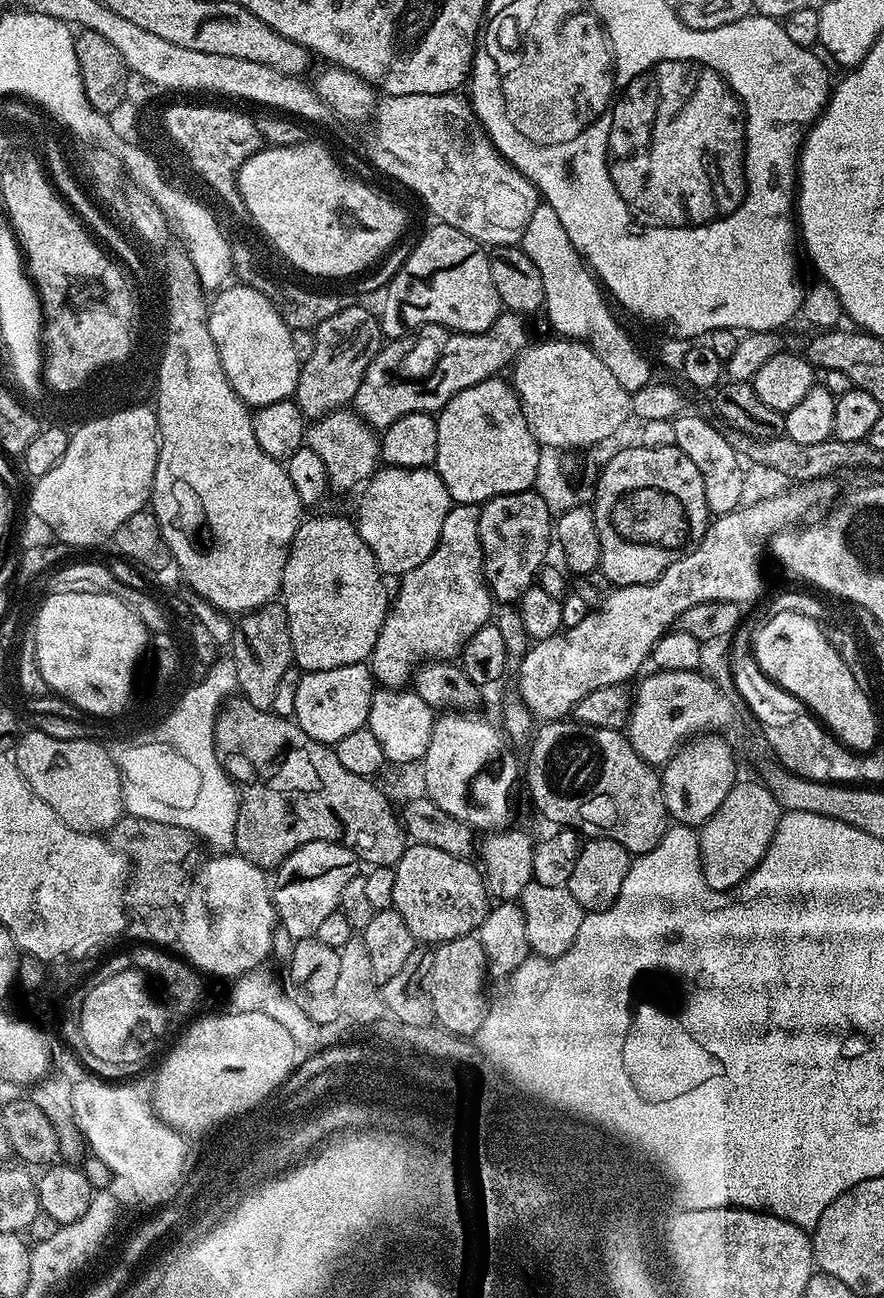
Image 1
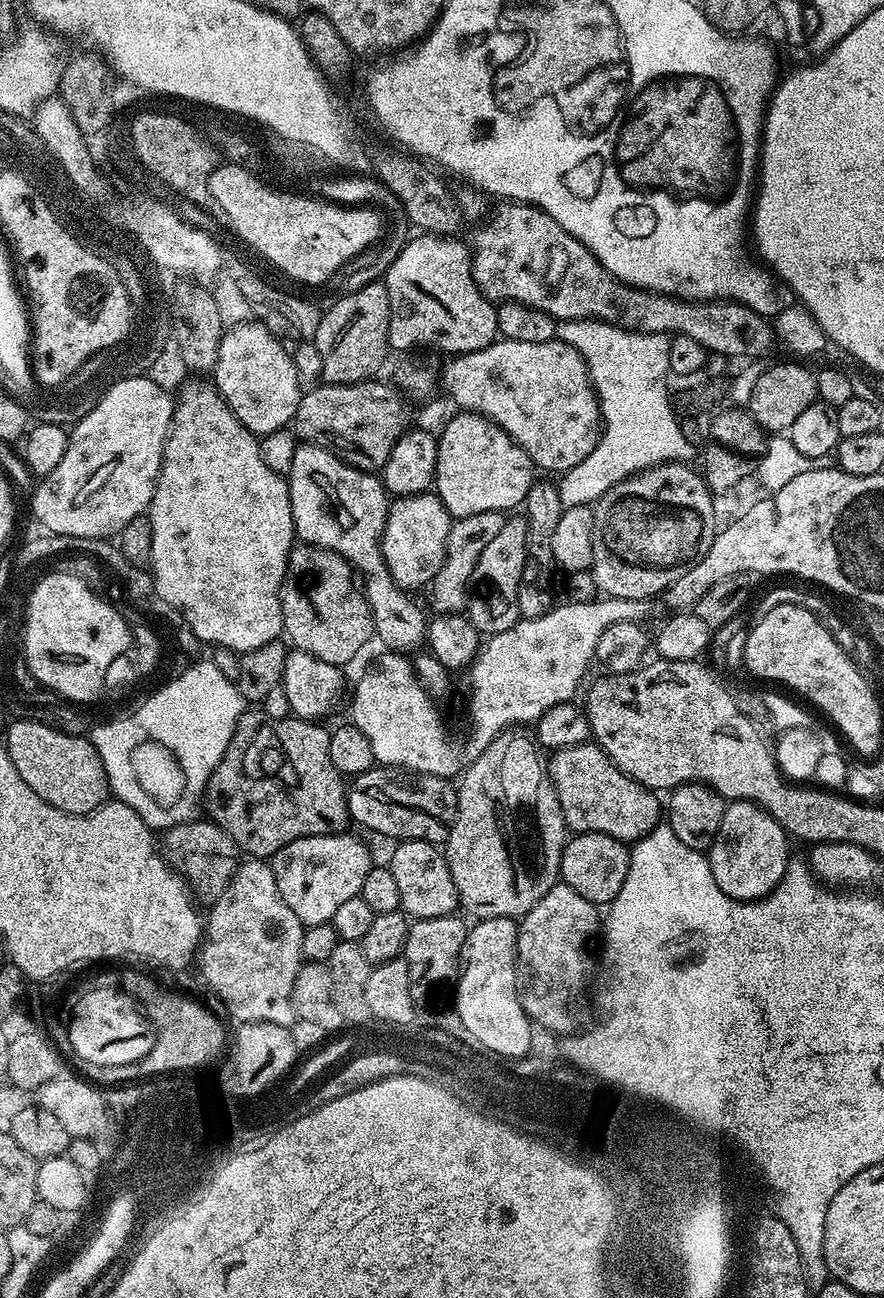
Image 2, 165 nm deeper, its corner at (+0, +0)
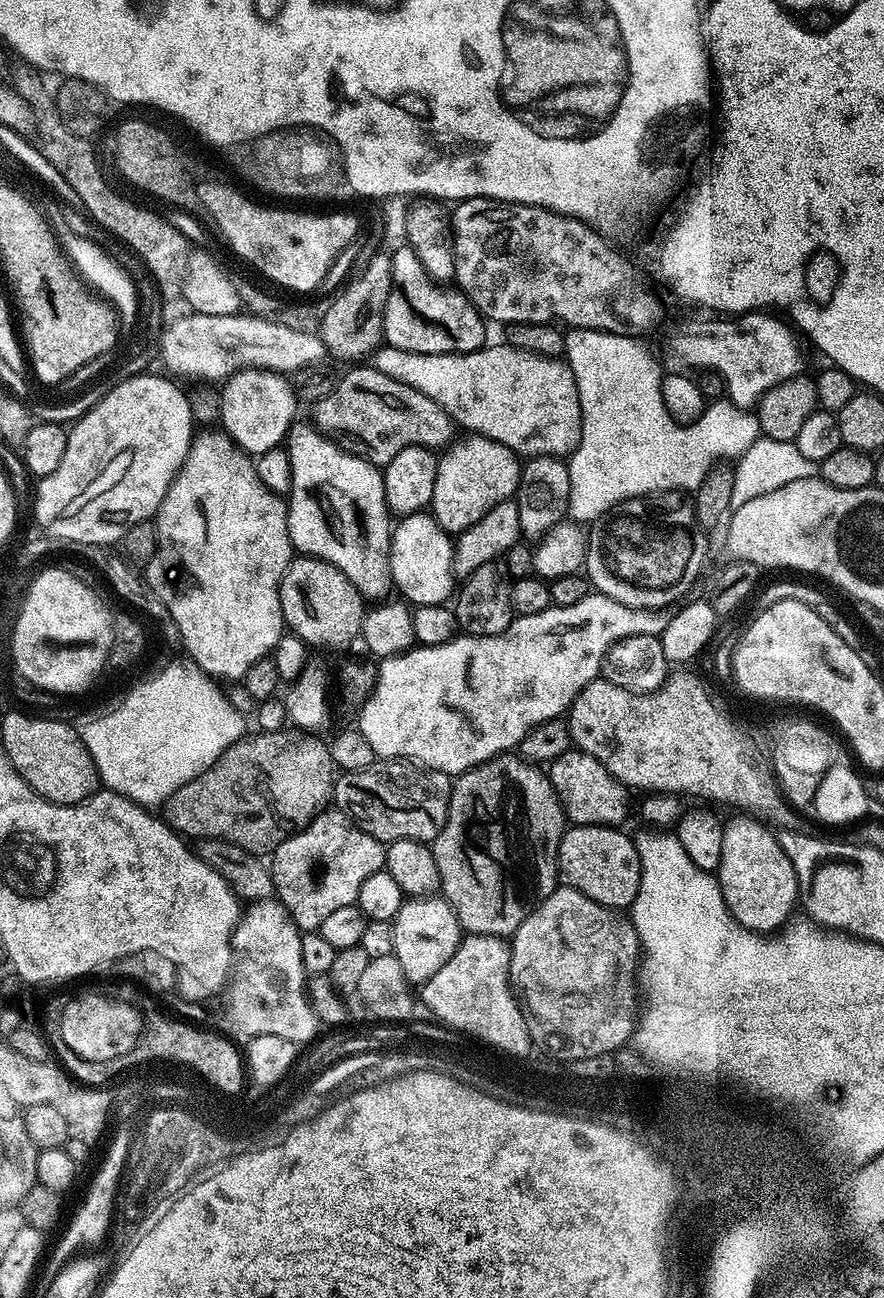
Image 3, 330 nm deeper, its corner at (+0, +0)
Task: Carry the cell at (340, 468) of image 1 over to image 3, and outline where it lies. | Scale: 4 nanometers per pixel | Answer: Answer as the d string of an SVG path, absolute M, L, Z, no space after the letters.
M371 366L341 375L336 389L318 401L314 412L315 427L341 448L377 466L389 464L394 454L410 446L440 450L454 440L454 421L445 408L426 398L426 394L402 382L394 382L394 378L386 378L386 374Z

